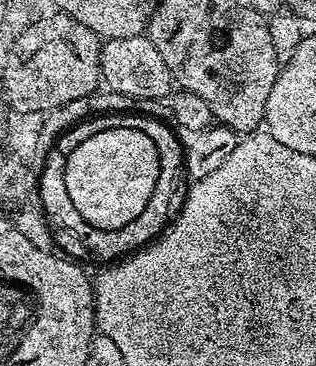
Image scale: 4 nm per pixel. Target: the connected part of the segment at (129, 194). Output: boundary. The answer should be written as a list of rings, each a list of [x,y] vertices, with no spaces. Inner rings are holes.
[[[109,129],[95,134],[67,157],[66,193],[70,193],[74,209],[99,231],[117,231],[122,225],[130,225],[156,193],[158,173],[154,169],[154,152],[138,129]]]

